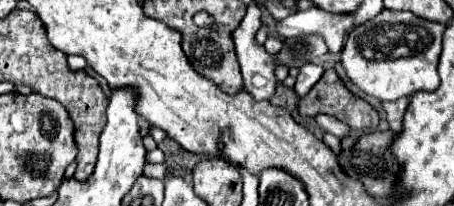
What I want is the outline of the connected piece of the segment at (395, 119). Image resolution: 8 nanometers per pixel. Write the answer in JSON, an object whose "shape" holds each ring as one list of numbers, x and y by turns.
{"shape":[[402,97,402,99,396,99,392,103,382,103,384,105,384,111,386,111,386,119,390,123,390,129,394,133,400,133,402,131,402,119,404,119,404,113,408,109,408,99]]}

